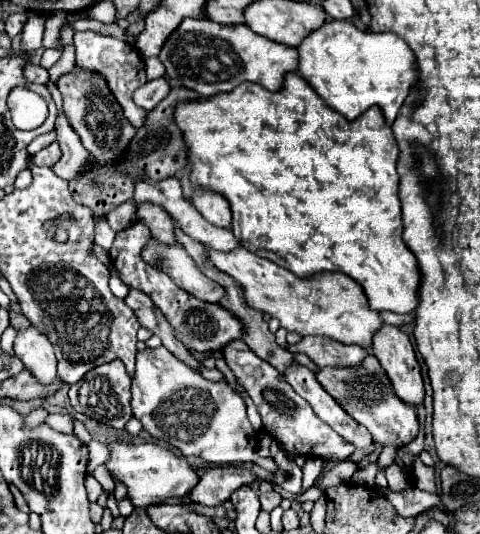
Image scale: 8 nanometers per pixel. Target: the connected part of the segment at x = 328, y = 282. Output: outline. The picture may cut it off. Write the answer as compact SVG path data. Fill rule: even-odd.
M238 247L230 253L208 249L208 255L220 271L224 271L242 285L250 307L278 319L286 331L294 331L302 337L322 335L344 345L372 347L374 331L384 325L380 315L376 311L370 311L364 289L348 275L318 273L308 279L300 279L294 273L250 253L244 247Z

